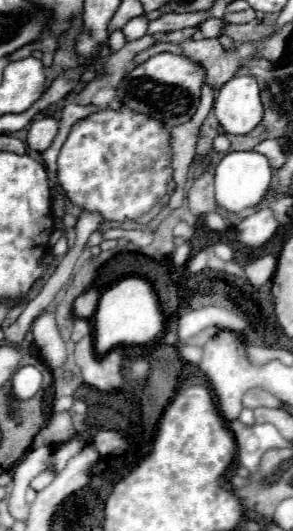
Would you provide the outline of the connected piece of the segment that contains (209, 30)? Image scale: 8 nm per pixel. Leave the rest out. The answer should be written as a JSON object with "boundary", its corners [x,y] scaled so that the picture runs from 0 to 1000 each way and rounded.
{"boundary":[[[717,32],[703,36],[676,55],[669,62],[655,66],[655,73],[710,73],[710,70],[744,70],[771,51],[771,40],[765,36],[737,36],[737,32]]]}

